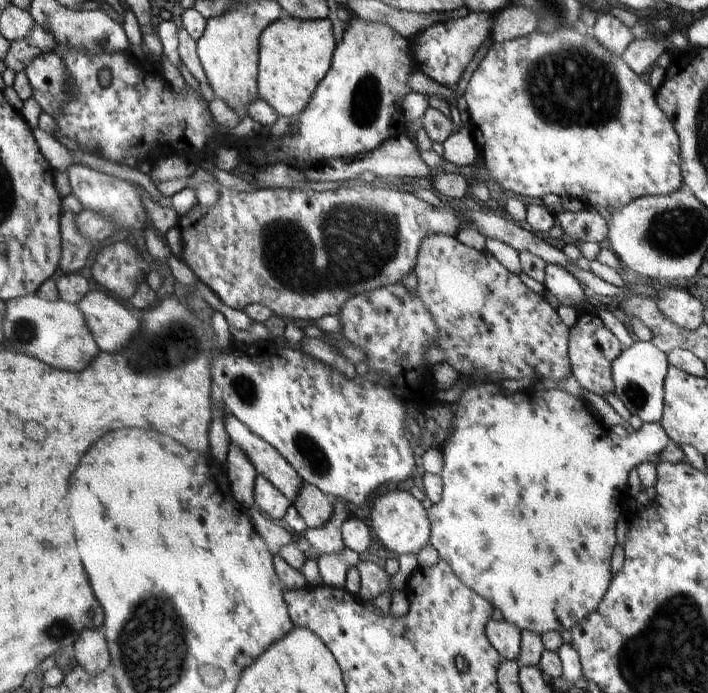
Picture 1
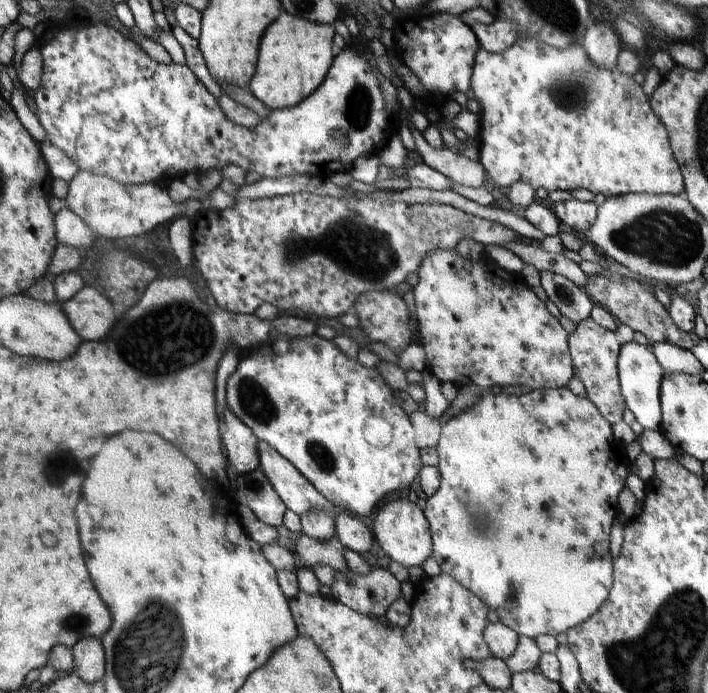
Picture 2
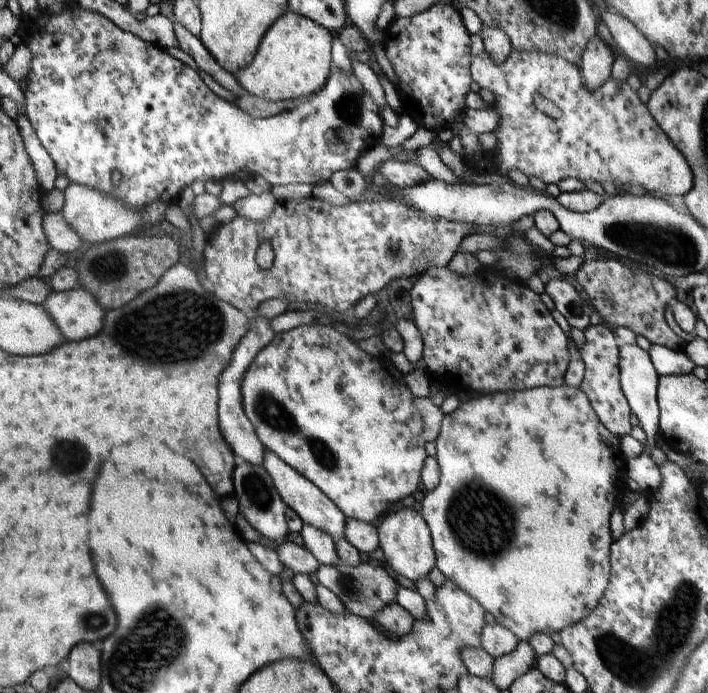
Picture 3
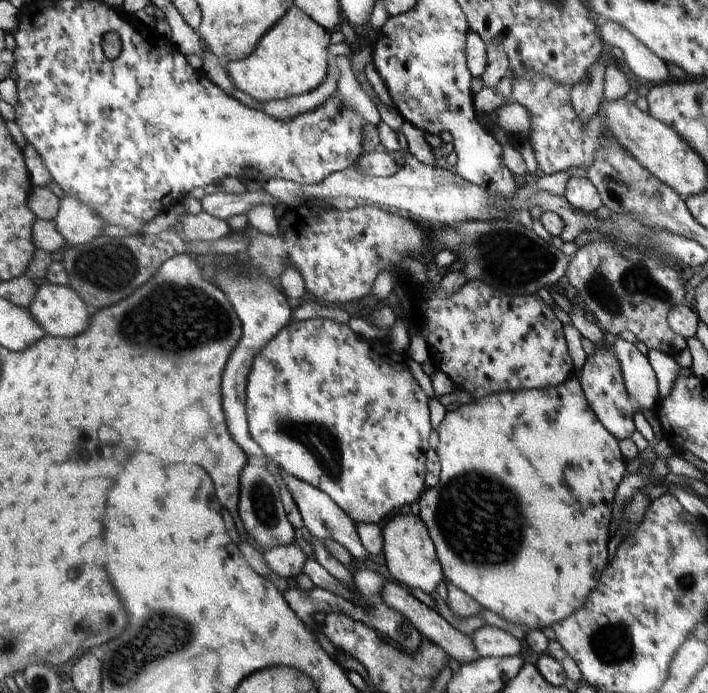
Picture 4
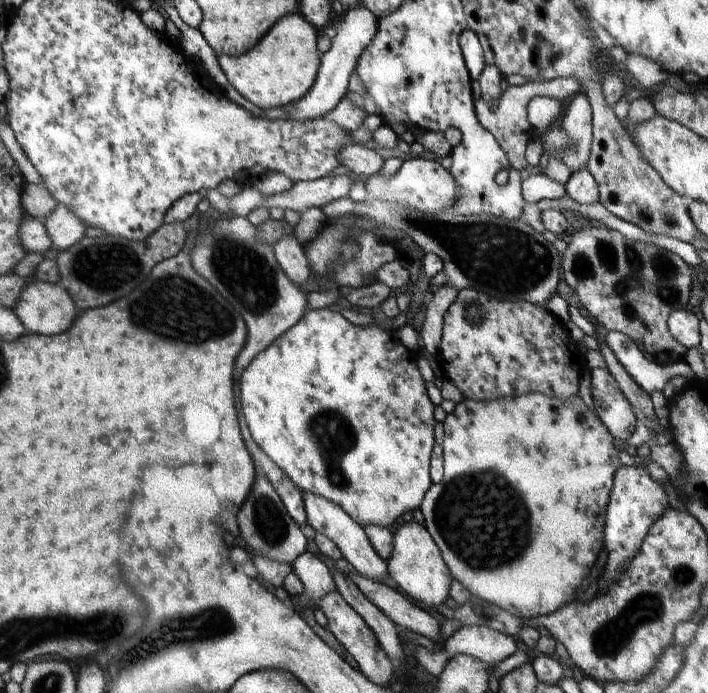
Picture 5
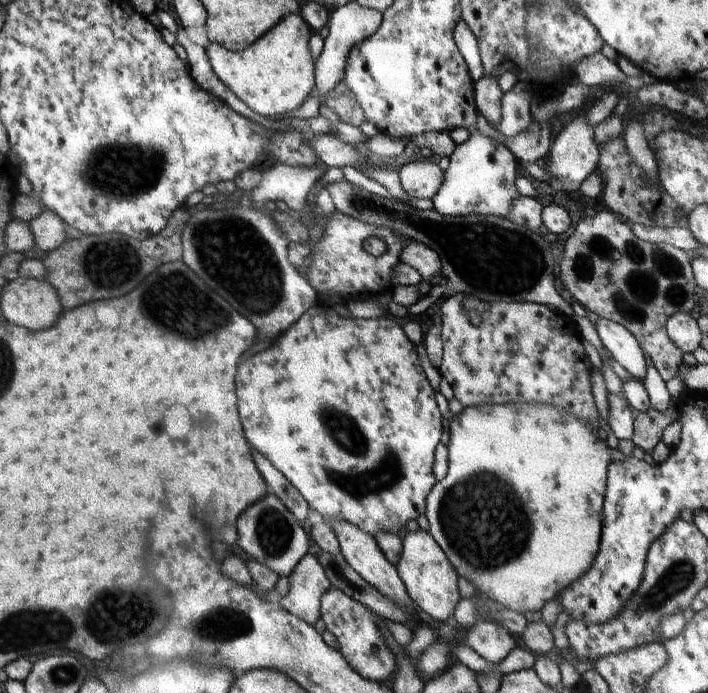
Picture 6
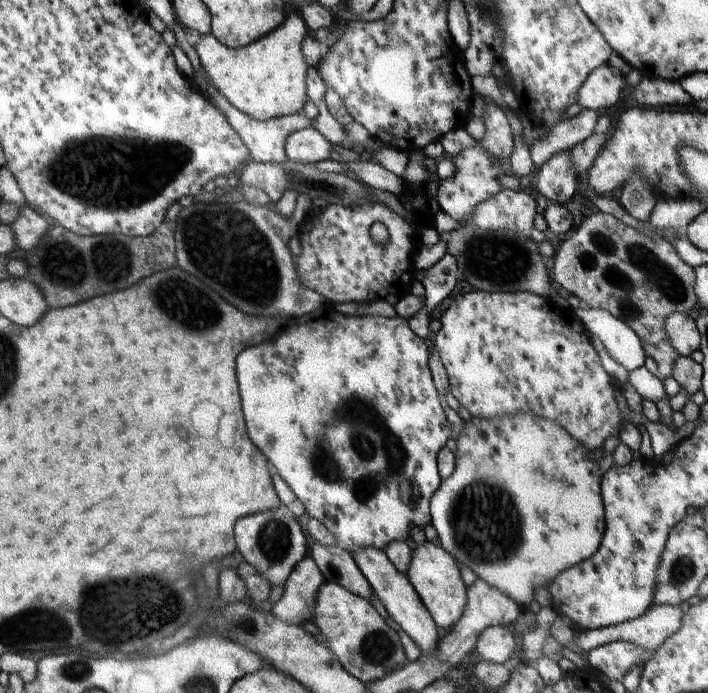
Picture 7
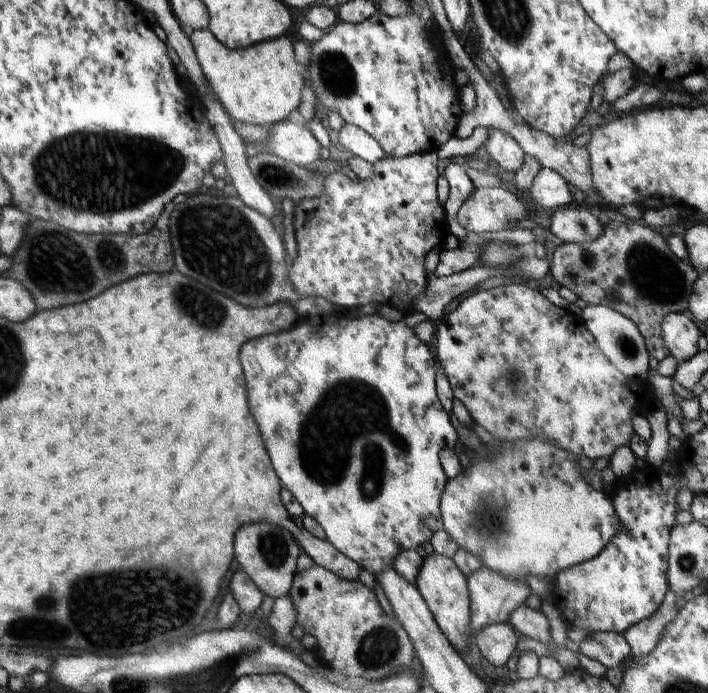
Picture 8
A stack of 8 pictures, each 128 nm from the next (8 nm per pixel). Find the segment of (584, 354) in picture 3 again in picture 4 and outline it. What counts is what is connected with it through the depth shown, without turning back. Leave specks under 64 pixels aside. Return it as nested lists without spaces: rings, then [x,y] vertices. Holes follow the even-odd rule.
[[[606,341],[603,346],[602,348],[594,344],[593,354],[587,355],[582,368],[582,375],[579,378],[580,386],[584,391],[590,408],[596,414],[596,418],[600,420],[602,426],[617,439],[628,439],[636,430],[633,421],[636,410],[632,406],[629,394],[624,386],[620,364],[618,364],[618,360],[614,356],[612,346]]]

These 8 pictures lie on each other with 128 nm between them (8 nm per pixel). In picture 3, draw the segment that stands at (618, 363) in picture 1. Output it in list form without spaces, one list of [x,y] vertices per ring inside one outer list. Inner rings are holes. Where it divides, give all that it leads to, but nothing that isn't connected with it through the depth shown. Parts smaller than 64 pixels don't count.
[[[624,345],[619,348],[619,384],[632,410],[638,417],[640,427],[644,429],[647,436],[647,444],[638,458],[626,459],[626,478],[634,480],[645,493],[660,489],[663,484],[662,474],[659,467],[652,461],[648,448],[656,447],[656,434],[659,432],[659,404],[657,400],[657,387],[659,377],[655,372],[654,366],[649,358],[648,352],[635,345]]]

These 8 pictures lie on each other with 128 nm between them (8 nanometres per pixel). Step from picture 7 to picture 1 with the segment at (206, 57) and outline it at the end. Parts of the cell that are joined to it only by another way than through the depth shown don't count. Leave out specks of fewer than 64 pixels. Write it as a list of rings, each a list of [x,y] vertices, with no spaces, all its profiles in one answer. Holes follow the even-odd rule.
[[[286,15],[262,30],[259,38],[258,96],[274,108],[278,116],[292,119],[312,100],[318,83],[330,70],[336,41],[328,19],[299,19]]]

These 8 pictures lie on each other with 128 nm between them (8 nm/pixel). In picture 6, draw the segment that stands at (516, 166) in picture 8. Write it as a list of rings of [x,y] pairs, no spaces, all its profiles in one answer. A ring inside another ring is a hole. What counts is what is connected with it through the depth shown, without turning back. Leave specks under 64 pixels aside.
[[[483,76],[474,83],[474,98],[477,112],[482,114],[491,126],[500,124],[501,98],[503,92],[498,86],[496,78]]]

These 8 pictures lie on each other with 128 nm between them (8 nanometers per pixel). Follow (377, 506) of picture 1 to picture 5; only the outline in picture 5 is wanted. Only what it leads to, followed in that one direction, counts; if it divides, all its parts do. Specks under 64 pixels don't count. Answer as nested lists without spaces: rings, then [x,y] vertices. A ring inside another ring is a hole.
[[[415,519],[410,522],[404,521],[404,524],[392,533],[392,538],[394,548],[387,560],[388,574],[394,578],[399,590],[404,590],[404,594],[418,602],[424,602],[436,611],[437,606],[446,602],[453,578],[434,539],[426,527]]]

